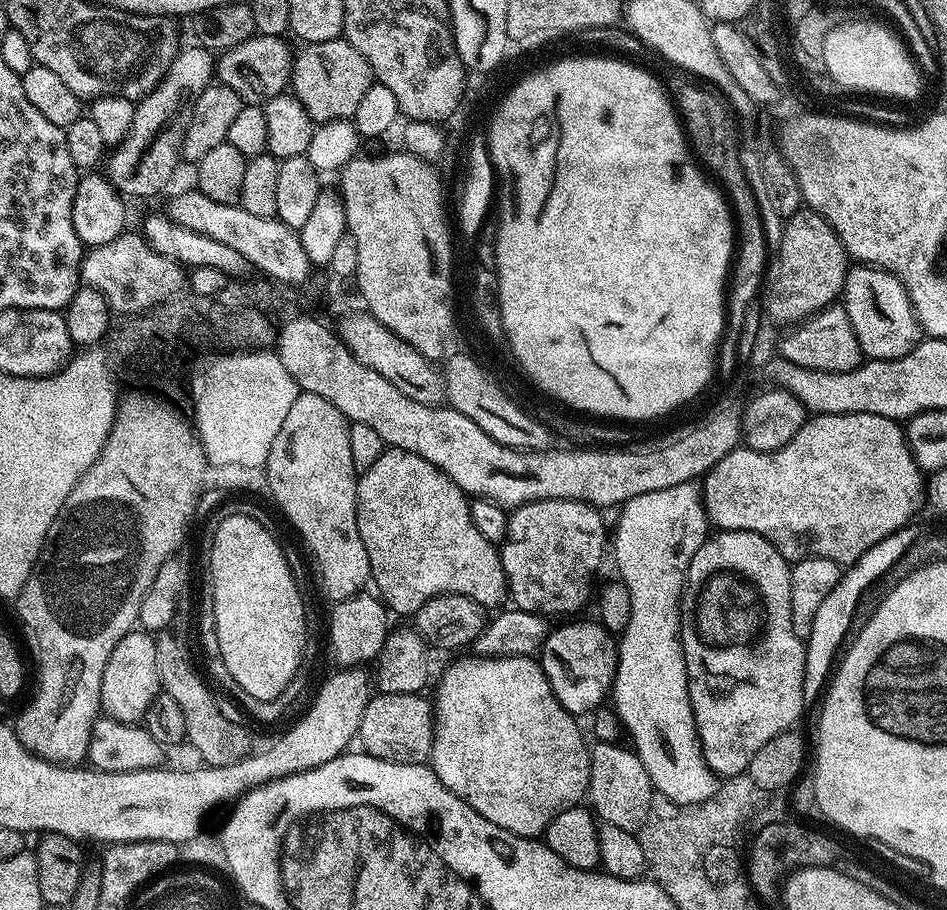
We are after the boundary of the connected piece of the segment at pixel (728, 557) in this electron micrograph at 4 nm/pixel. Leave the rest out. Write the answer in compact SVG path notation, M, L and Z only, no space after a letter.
M717 531L709 535L708 539L694 554L688 567L688 579L680 601L680 641L686 658L686 674L688 675L688 693L692 703L692 713L696 723L696 733L700 739L700 748L704 751L706 762L711 766L717 777L727 778L747 773L748 763L754 754L770 742L776 735L789 731L795 720L806 711L804 702L804 671L806 670L806 644L794 634L790 622L790 574L792 573L789 561L766 538L753 532L726 532Z

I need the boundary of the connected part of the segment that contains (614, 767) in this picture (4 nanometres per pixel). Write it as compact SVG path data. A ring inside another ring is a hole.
M593 743L590 748L590 778L587 799L592 800L590 808L603 823L619 826L622 830L639 833L646 822L646 813L654 803L654 789L646 766L638 759L635 751L623 743Z

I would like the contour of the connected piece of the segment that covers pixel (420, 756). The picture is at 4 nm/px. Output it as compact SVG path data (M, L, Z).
M380 692L369 699L366 710L362 710L362 722L358 733L358 744L374 758L399 764L428 764L432 755L432 730L434 708L427 695L386 694Z

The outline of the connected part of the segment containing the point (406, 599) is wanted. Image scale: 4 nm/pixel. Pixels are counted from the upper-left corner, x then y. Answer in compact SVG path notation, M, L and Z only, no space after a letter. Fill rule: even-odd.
M388 448L382 454L382 458L378 458L378 462L374 462L374 466L370 466L370 470L359 473L356 481L356 517L358 518L358 534L362 538L362 546L366 546L366 558L370 558L370 577L371 583L376 583L375 591L378 593L379 599L386 605L389 613L400 616L415 617L416 611L426 602L430 602L430 598L435 596L449 596L450 594L458 594L470 598L474 602L478 602L485 610L499 609L503 600L509 599L508 579L502 570L502 562L497 545L492 544L484 535L482 530L478 530L478 526L474 526L472 521L472 506L469 497L461 488L458 487L450 477L442 470L438 470L430 462L426 462L426 458L418 458L418 454L410 454L401 448Z

